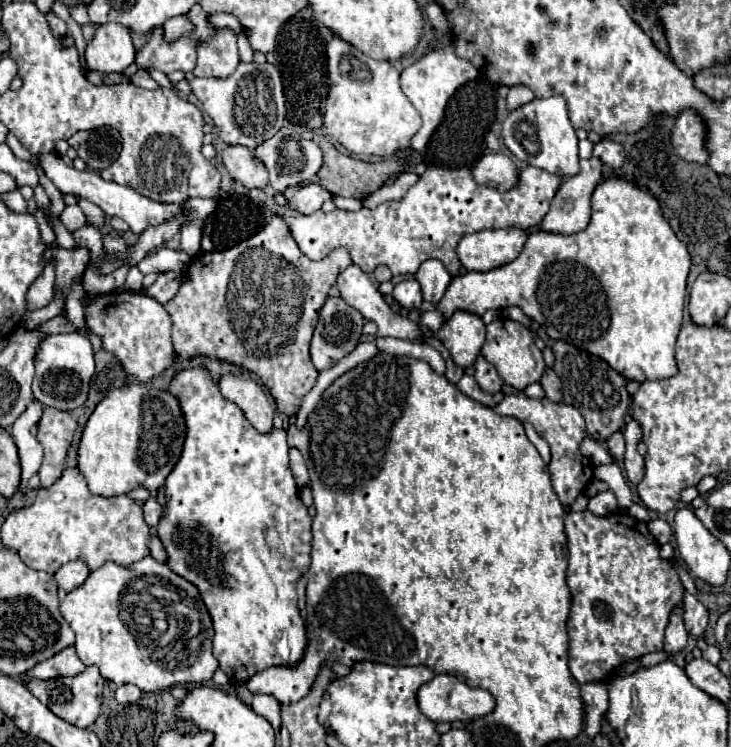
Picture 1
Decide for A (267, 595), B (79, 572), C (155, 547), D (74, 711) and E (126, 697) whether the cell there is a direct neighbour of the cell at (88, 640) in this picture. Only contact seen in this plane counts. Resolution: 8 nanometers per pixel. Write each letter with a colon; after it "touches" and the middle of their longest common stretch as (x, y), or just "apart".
A: touches (205, 607)
B: touches (81, 584)
C: touches (155, 558)
D: touches (99, 671)
E: touches (132, 683)

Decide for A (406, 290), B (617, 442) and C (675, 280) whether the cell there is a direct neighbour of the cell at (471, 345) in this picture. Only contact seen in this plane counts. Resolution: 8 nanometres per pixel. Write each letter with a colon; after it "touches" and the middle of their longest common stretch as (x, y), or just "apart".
A: apart
B: apart
C: touches (465, 311)

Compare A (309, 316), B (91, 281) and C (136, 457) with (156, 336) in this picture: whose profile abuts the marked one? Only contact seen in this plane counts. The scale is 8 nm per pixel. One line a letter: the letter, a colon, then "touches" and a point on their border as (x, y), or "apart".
A: touches (170, 330)
B: touches (102, 294)
C: touches (140, 382)

